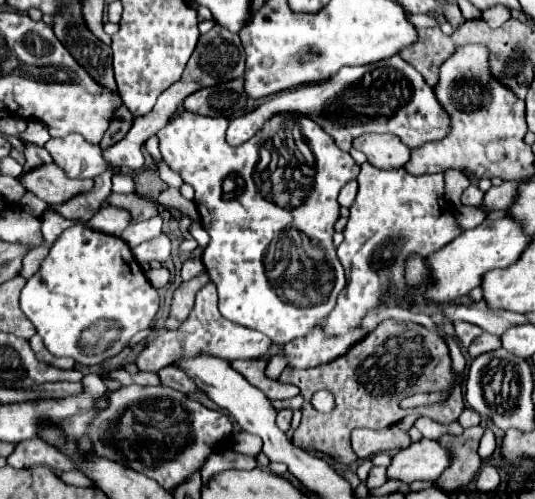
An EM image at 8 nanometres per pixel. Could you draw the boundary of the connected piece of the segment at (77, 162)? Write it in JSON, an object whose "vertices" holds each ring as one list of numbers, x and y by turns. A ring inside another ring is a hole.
{"vertices":[[81,135,49,139,45,149,53,157,53,163,67,173,67,177,75,175,73,179,93,179,107,169,111,169,115,175,121,173,117,167,109,167,105,163,99,145,87,143]]}

